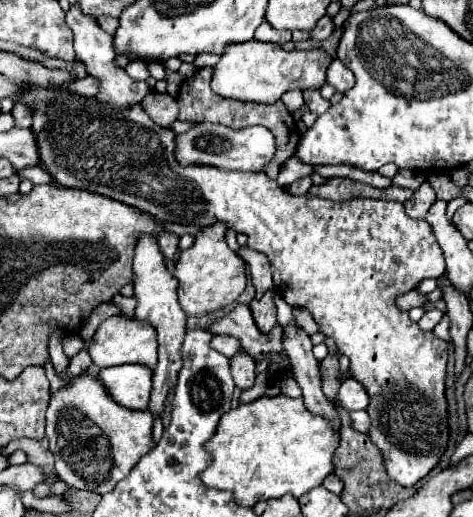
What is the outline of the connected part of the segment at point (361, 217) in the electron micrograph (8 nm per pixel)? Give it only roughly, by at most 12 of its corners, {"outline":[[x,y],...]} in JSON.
{"outline":[[25,90],[41,168],[163,222],[227,222],[371,392],[415,486],[449,344],[395,304],[445,272],[401,202],[183,168],[139,104]]}

